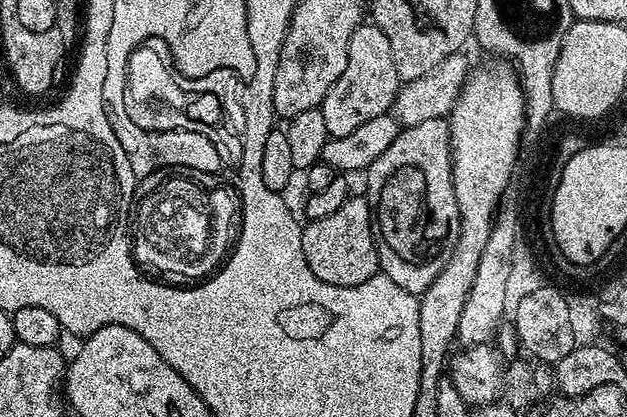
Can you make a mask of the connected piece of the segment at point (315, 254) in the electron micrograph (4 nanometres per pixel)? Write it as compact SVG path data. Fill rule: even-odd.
M363 194L348 195L347 201L335 213L310 221L304 227L301 246L305 250L309 270L313 270L321 282L329 282L333 286L357 286L380 271L371 207Z

